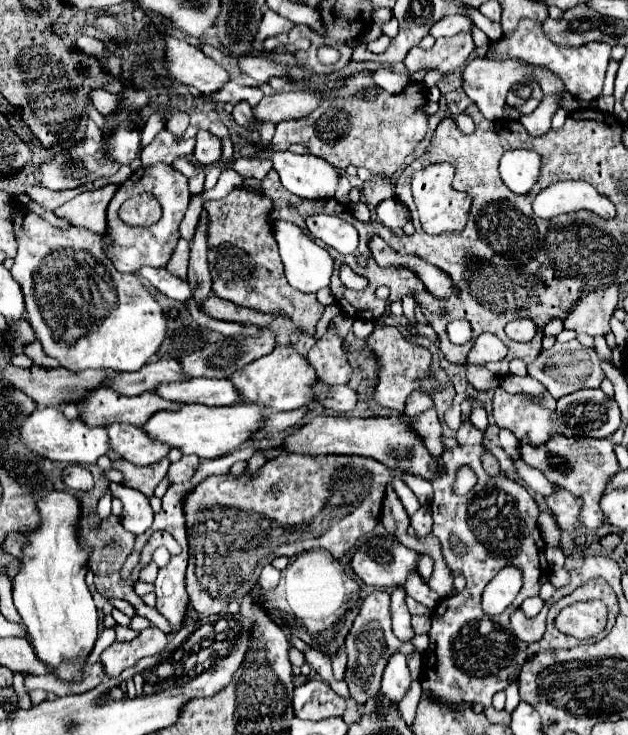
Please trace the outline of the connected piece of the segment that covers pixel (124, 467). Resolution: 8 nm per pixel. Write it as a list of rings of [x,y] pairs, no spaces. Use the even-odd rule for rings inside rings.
[[[161,459],[157,463],[151,463],[151,465],[145,465],[145,467],[137,467],[129,461],[113,461],[113,469],[119,469],[123,475],[125,475],[125,483],[127,487],[135,487],[139,489],[143,495],[147,497],[153,497],[153,489],[157,487],[157,483],[167,475],[167,469],[169,469],[169,459]]]

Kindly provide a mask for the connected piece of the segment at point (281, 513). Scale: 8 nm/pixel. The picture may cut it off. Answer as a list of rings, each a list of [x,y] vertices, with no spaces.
[[[281,453],[277,459],[273,459],[273,463],[265,463],[257,475],[213,475],[205,479],[193,493],[189,493],[189,499],[185,501],[185,519],[189,531],[189,565],[185,587],[189,605],[203,617],[223,613],[231,601],[243,599],[257,583],[261,569],[281,555],[293,557],[309,549],[329,549],[329,553],[335,557],[347,555],[359,537],[377,527],[385,487],[391,477],[393,473],[385,469],[383,463],[365,457],[345,457],[335,453]]]

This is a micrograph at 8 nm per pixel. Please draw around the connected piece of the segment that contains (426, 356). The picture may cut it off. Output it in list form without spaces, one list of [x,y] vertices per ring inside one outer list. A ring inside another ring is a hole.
[[[375,327],[367,343],[377,353],[377,359],[379,359],[379,385],[375,389],[375,403],[403,413],[405,399],[409,397],[409,393],[415,389],[425,391],[421,387],[421,379],[429,377],[429,365],[431,365],[429,349],[409,343],[399,333],[397,327]]]

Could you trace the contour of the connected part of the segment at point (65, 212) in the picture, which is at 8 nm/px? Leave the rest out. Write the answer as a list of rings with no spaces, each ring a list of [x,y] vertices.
[[[105,185],[95,191],[81,193],[55,209],[59,219],[65,219],[71,227],[83,227],[93,233],[105,233],[105,207],[115,195],[117,185]]]

